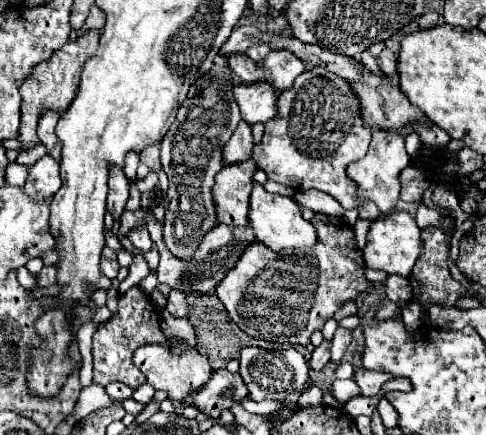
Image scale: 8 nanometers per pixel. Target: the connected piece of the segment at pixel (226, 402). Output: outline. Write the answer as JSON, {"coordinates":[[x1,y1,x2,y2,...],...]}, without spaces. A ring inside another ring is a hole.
{"coordinates":[[227,368,213,370,213,378,189,396,189,404,211,418,219,418,221,410,229,410,235,402,247,396,247,386,239,374,231,374]]}

